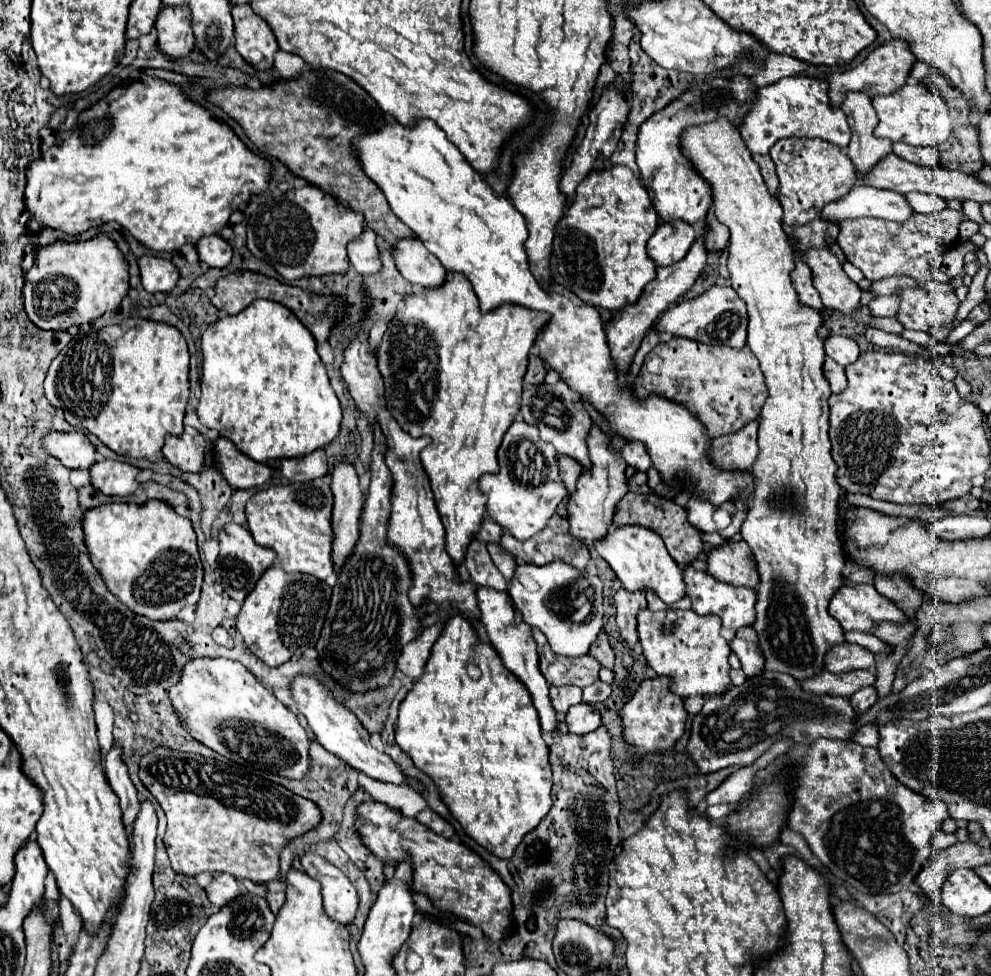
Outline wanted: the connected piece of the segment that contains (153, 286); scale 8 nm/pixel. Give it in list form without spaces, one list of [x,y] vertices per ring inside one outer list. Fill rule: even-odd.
[[[145,255],[137,261],[137,265],[141,273],[141,285],[147,293],[169,293],[179,279],[177,267],[167,259]]]

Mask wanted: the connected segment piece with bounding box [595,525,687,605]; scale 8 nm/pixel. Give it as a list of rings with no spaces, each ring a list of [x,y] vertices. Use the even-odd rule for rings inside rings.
[[[627,525],[627,527],[617,527],[611,535],[605,539],[597,541],[595,551],[611,565],[619,581],[627,591],[647,591],[651,589],[661,601],[667,605],[683,599],[687,595],[685,591],[685,581],[683,581],[683,569],[669,557],[665,543],[657,533],[651,533],[645,527],[639,525]]]

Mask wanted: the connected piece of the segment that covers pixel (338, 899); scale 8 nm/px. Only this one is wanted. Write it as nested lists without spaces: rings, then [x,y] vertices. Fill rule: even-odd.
[[[313,851],[301,855],[301,865],[309,877],[323,885],[323,905],[327,915],[343,925],[349,925],[357,913],[359,903],[353,883],[341,869]]]

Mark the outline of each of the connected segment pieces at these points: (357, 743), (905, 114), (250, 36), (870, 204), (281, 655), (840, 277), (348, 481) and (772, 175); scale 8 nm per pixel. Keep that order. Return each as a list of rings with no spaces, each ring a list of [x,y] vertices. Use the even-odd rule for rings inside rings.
[[[297,675],[291,685],[289,685],[291,697],[299,707],[299,713],[305,715],[315,739],[335,757],[339,757],[341,761],[345,761],[347,765],[351,765],[353,769],[379,779],[379,781],[387,781],[387,783],[395,783],[395,785],[407,785],[407,787],[417,787],[419,783],[405,777],[397,765],[381,751],[377,751],[371,741],[369,741],[369,733],[363,729],[361,721],[339,701],[335,701],[333,693],[329,691],[327,685],[323,685],[315,675]]]
[[[907,83],[891,95],[877,95],[871,99],[871,105],[877,111],[879,125],[875,127],[877,137],[889,141],[903,141],[909,145],[939,145],[951,135],[951,115],[941,97],[931,93],[921,83]]]
[[[249,5],[233,7],[235,21],[235,49],[237,53],[255,69],[269,71],[273,65],[273,57],[279,51],[275,35],[267,21],[253,13]]]
[[[855,185],[845,197],[841,197],[841,201],[825,205],[819,217],[839,225],[847,219],[859,219],[859,217],[879,217],[903,223],[911,215],[913,209],[909,207],[903,195],[867,185]]]
[[[269,567],[255,589],[245,597],[237,617],[237,631],[245,645],[269,667],[289,661],[293,655],[313,647],[319,639],[331,599],[331,587],[313,575],[285,573],[281,567]]]
[[[811,247],[801,253],[801,259],[813,273],[813,285],[819,291],[823,305],[839,313],[855,313],[859,307],[861,289],[841,269],[839,259],[827,247]]]
[[[349,461],[337,463],[331,479],[333,491],[333,563],[335,573],[349,561],[353,545],[357,545],[359,519],[363,513],[363,493],[359,489],[359,477]]]
[[[753,155],[753,161],[761,167],[761,175],[767,183],[767,189],[771,195],[777,195],[777,185],[779,185],[779,179],[777,179],[777,173],[775,173],[775,163],[769,155]]]

